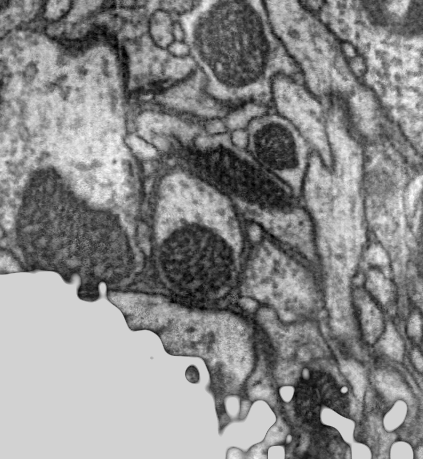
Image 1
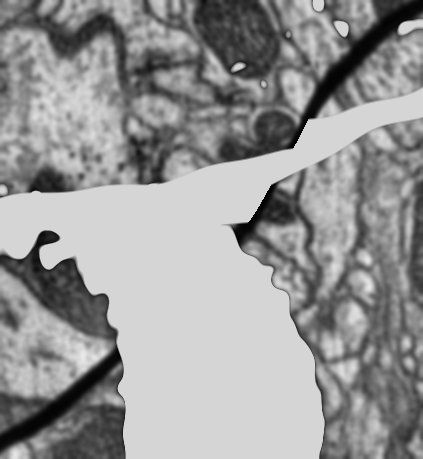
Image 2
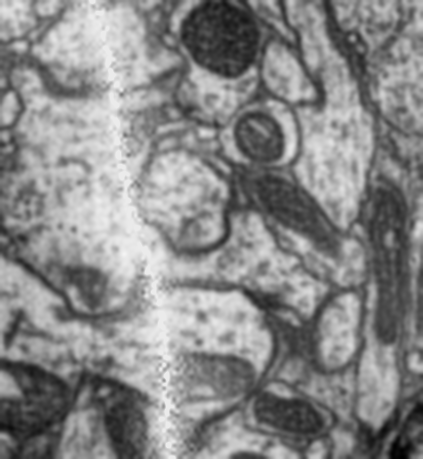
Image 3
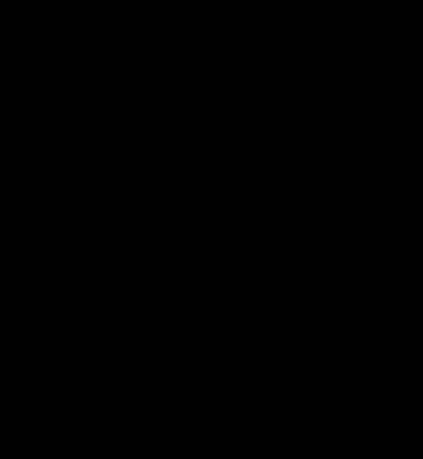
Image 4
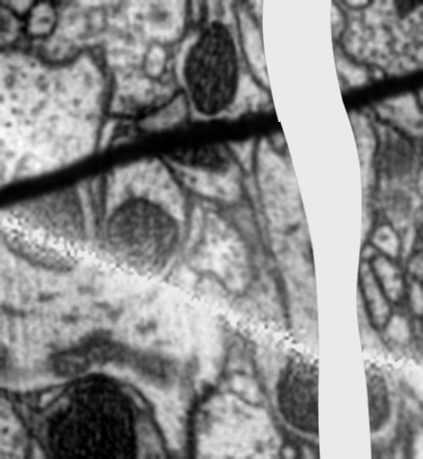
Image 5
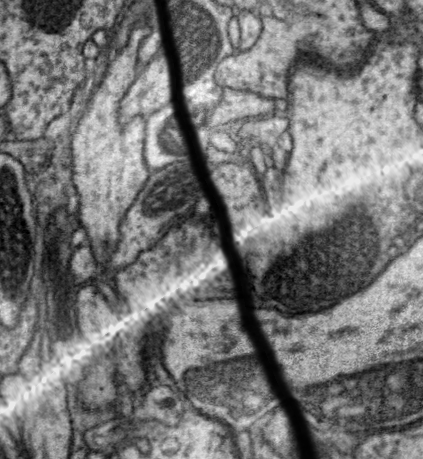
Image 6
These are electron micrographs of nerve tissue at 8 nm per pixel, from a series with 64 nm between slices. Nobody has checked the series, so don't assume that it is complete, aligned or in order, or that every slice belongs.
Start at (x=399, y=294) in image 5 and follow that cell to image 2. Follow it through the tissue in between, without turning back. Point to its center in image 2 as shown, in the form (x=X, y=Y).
(x=363, y=286)

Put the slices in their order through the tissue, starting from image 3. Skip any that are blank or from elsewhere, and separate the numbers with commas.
3, 6, 2, 1, 5

